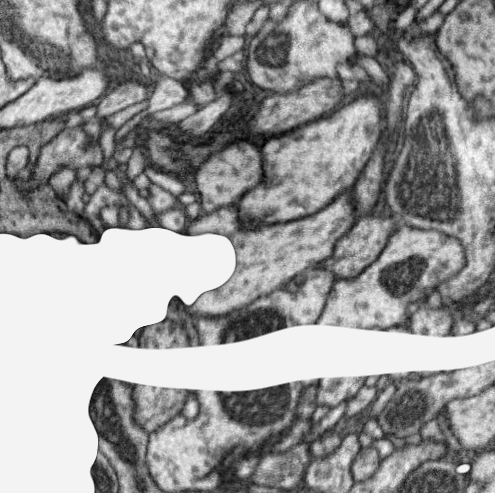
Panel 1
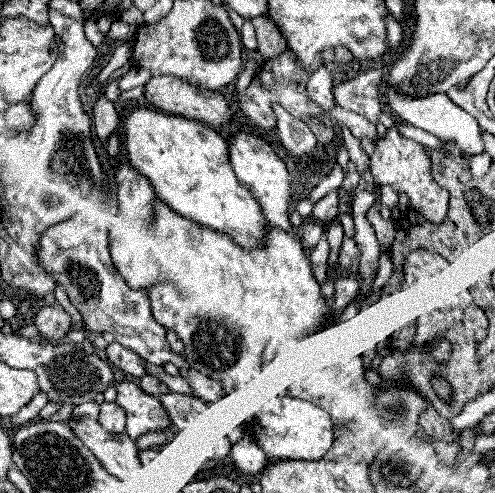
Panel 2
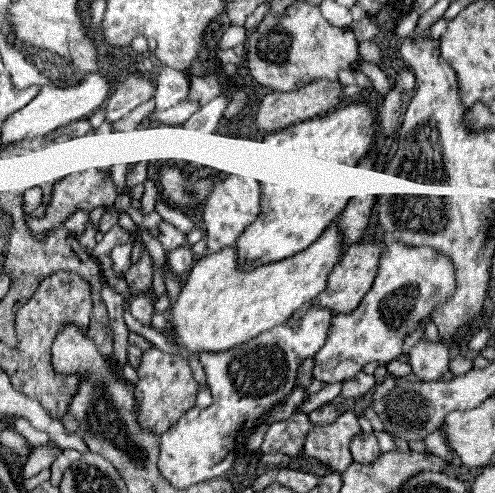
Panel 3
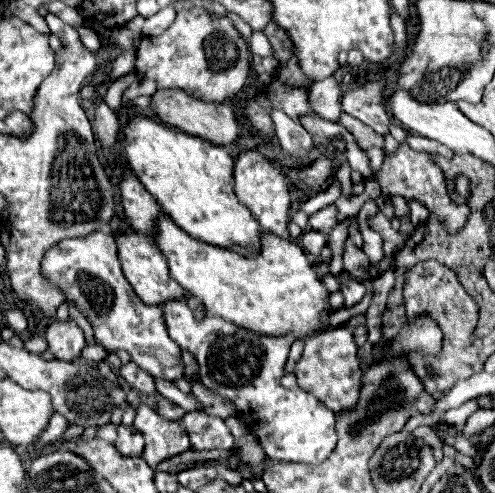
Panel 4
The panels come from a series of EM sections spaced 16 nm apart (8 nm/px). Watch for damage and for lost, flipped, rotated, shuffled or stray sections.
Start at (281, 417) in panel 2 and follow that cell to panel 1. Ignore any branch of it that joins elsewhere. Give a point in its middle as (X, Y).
(244, 405)

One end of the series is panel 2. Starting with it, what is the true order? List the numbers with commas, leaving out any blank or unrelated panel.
2, 4, 3, 1

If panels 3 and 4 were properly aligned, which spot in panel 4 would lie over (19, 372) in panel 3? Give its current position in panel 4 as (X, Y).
(475, 356)

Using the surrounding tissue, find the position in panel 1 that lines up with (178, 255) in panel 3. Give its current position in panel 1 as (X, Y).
(169, 215)

